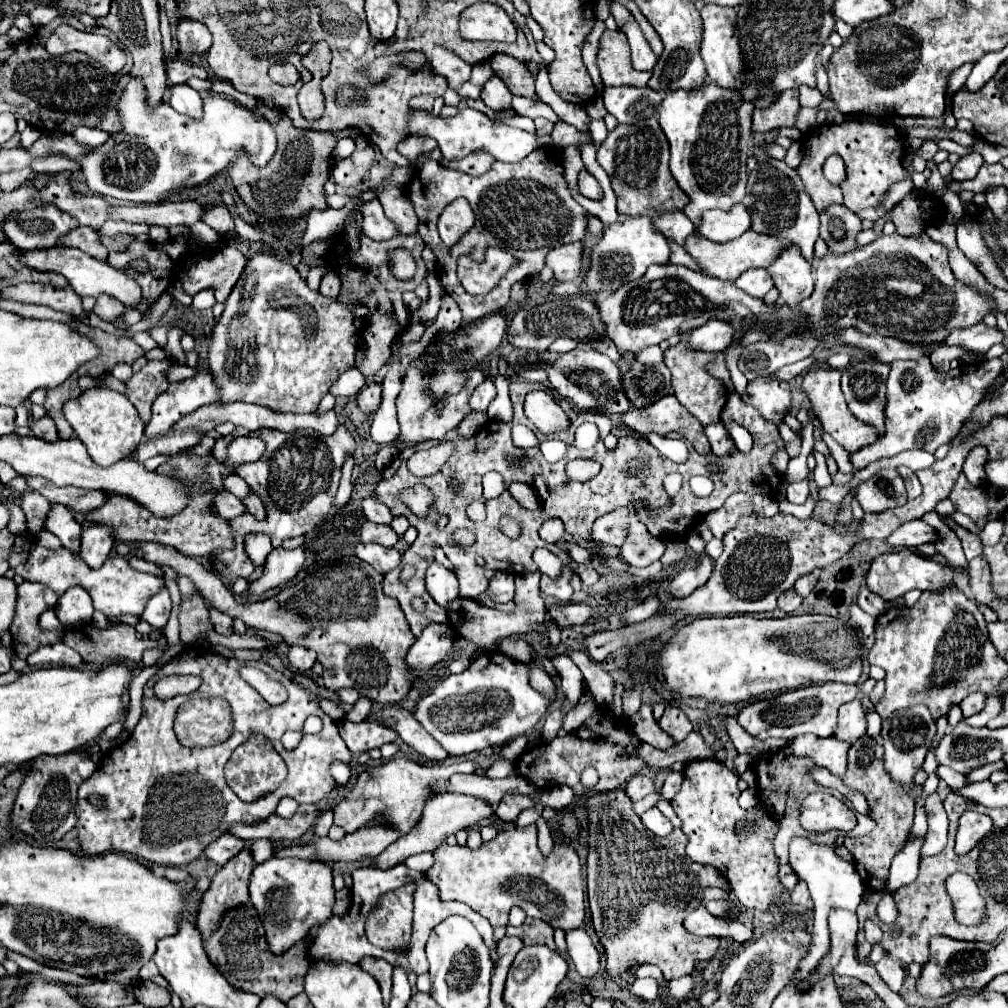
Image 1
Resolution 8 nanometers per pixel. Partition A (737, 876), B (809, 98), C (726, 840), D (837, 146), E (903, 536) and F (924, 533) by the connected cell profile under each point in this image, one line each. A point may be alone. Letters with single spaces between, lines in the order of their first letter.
A C
B
D
E F

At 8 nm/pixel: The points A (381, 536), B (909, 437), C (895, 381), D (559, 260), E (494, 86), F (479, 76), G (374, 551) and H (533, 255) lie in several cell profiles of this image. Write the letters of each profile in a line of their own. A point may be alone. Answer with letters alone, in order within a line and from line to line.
A
B C
D
E
F
G
H

